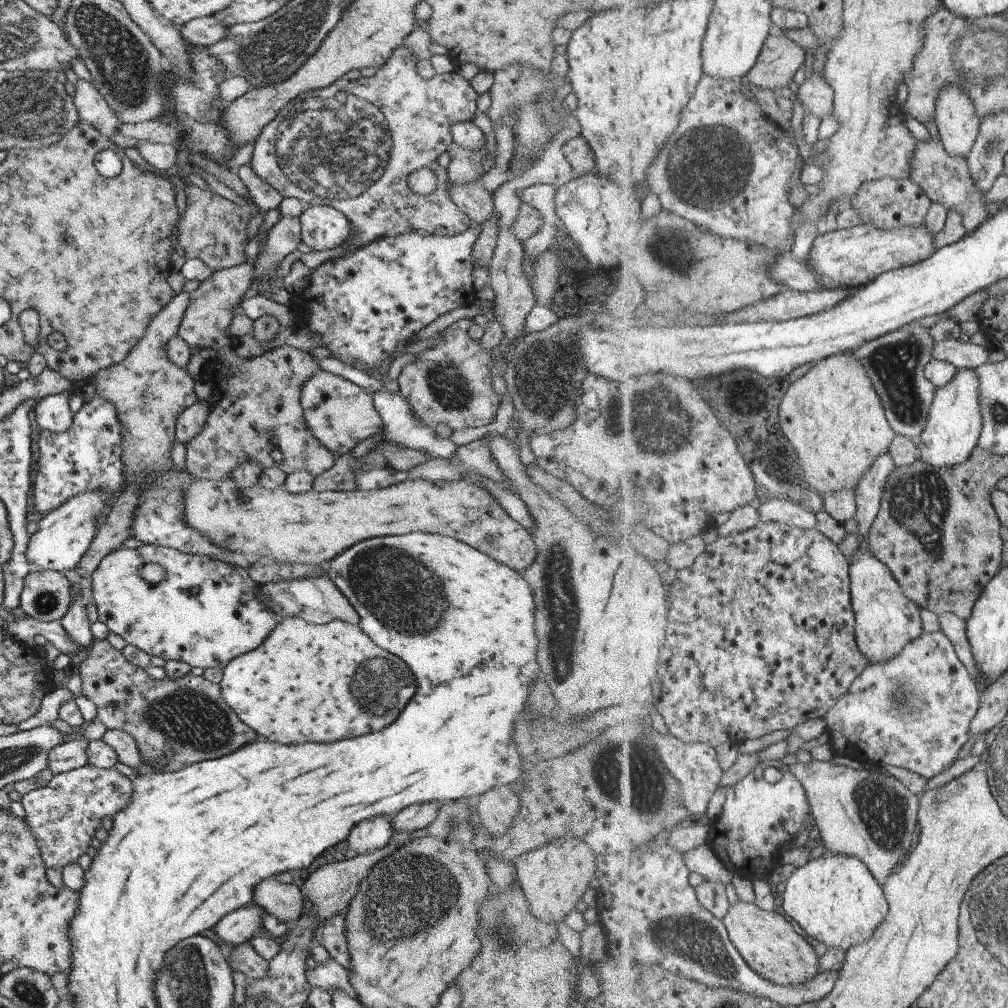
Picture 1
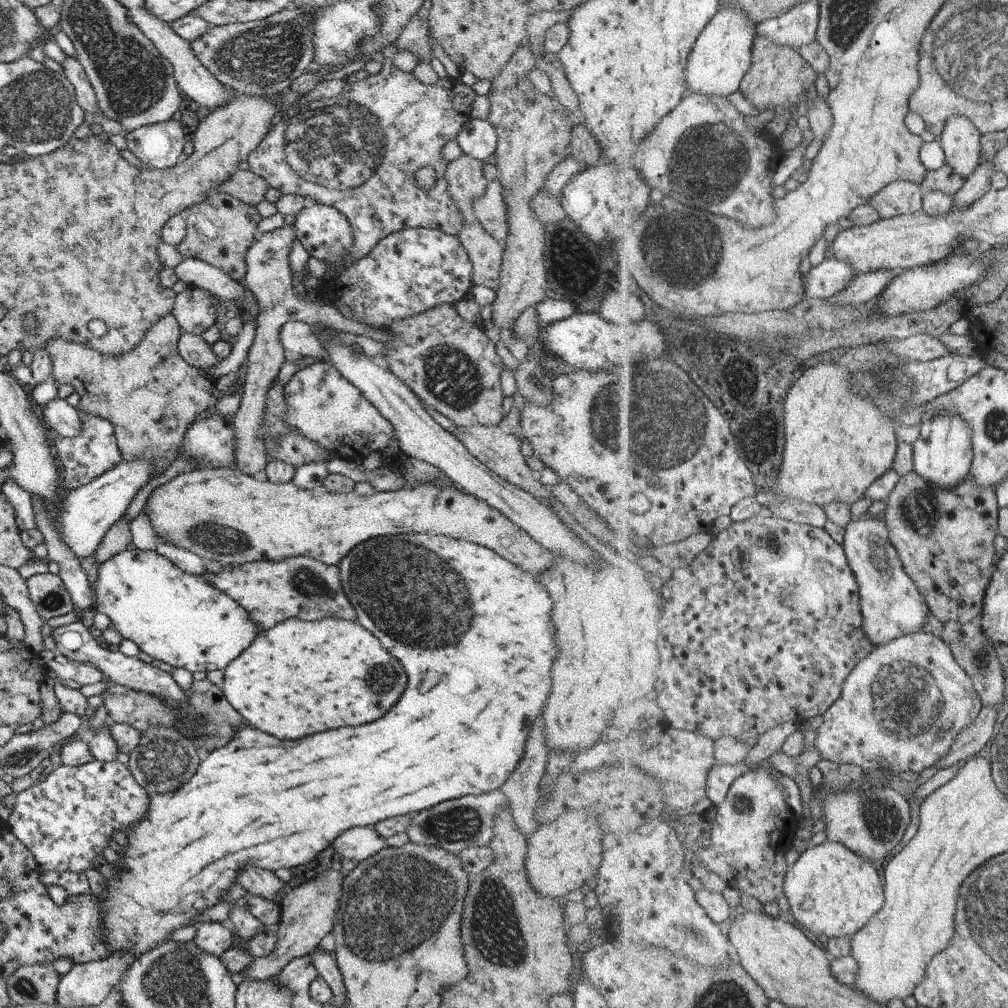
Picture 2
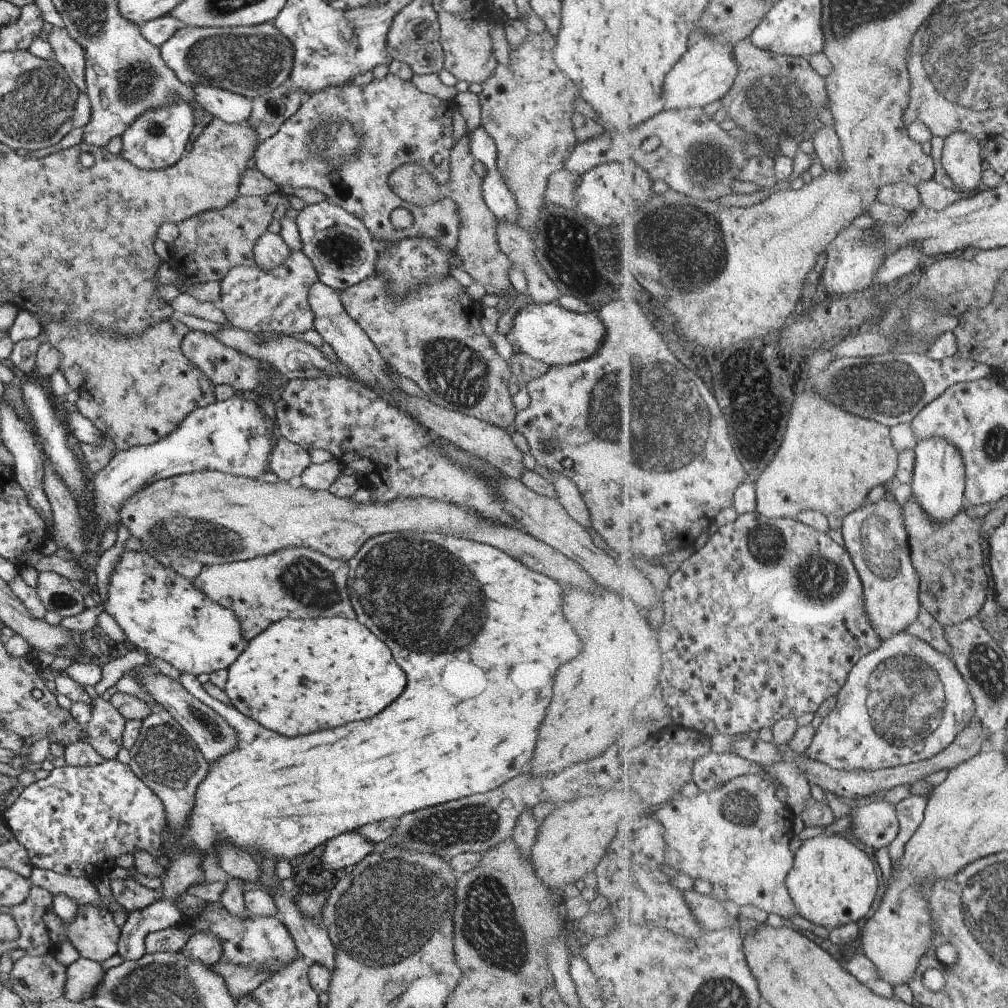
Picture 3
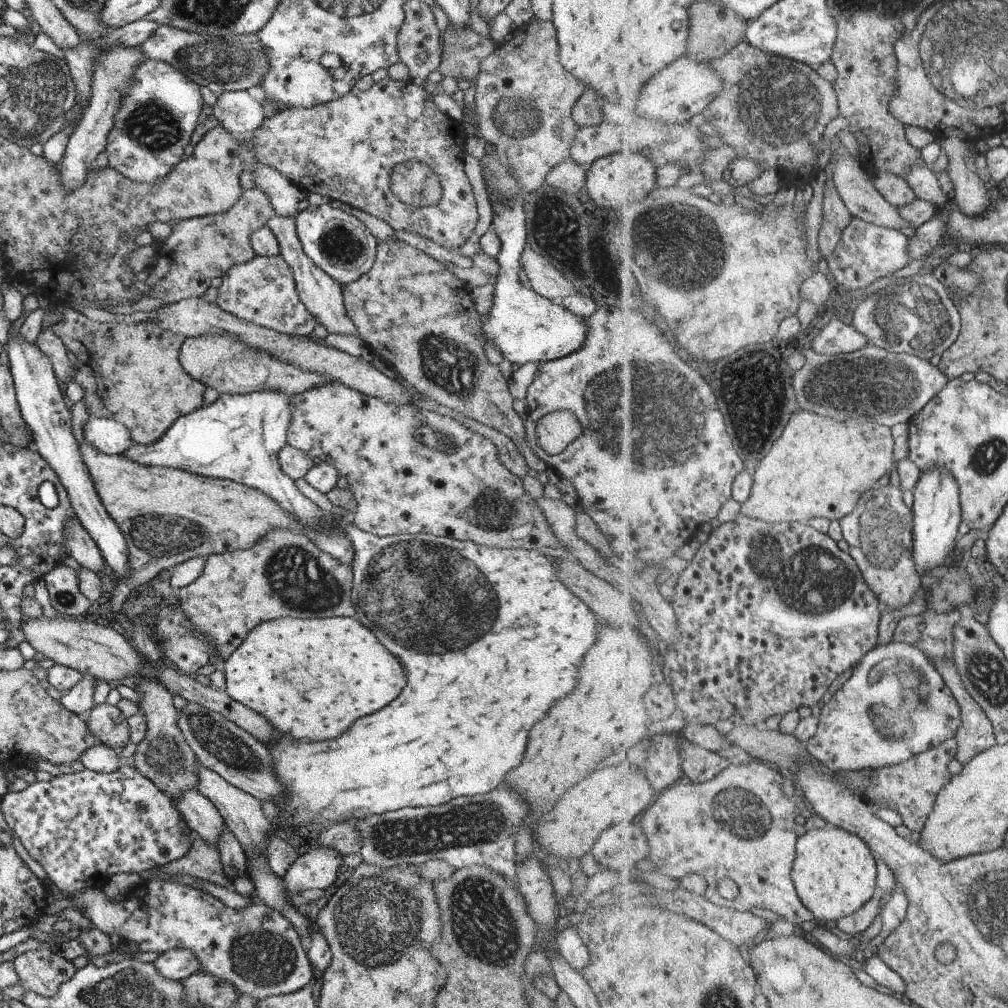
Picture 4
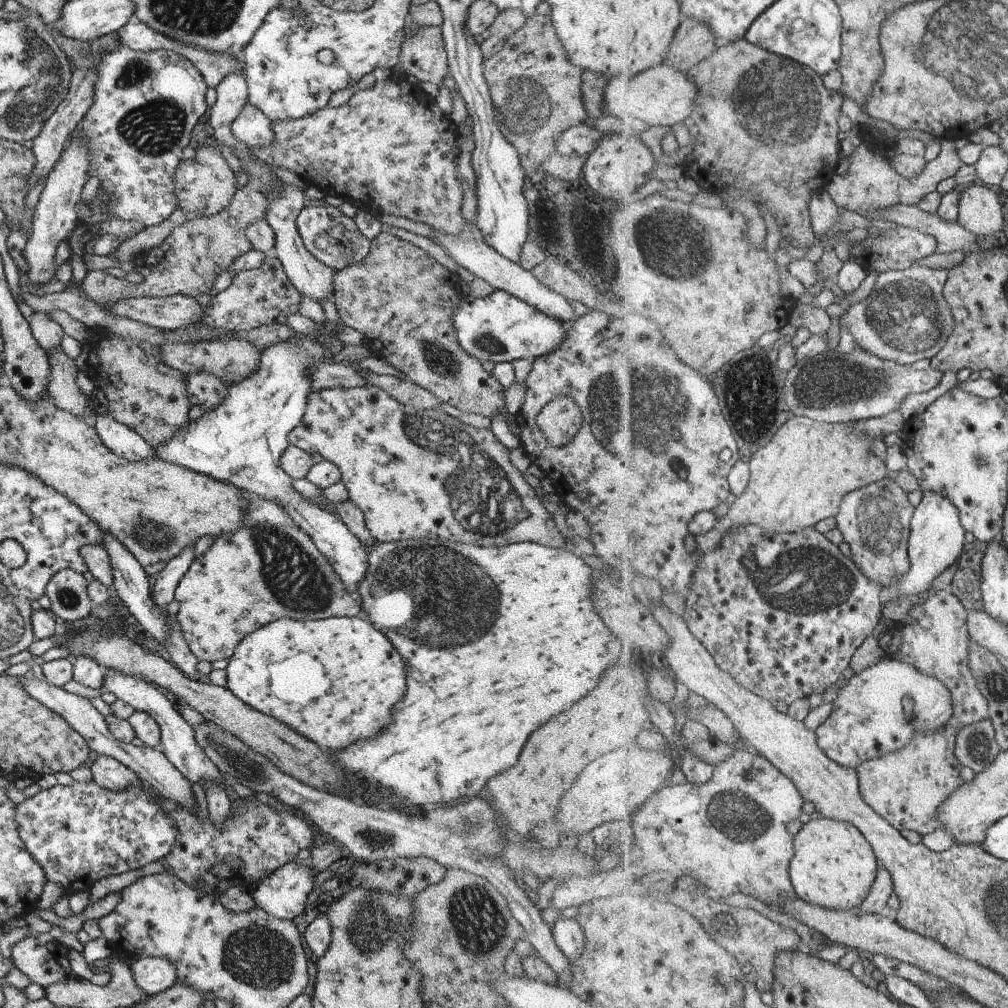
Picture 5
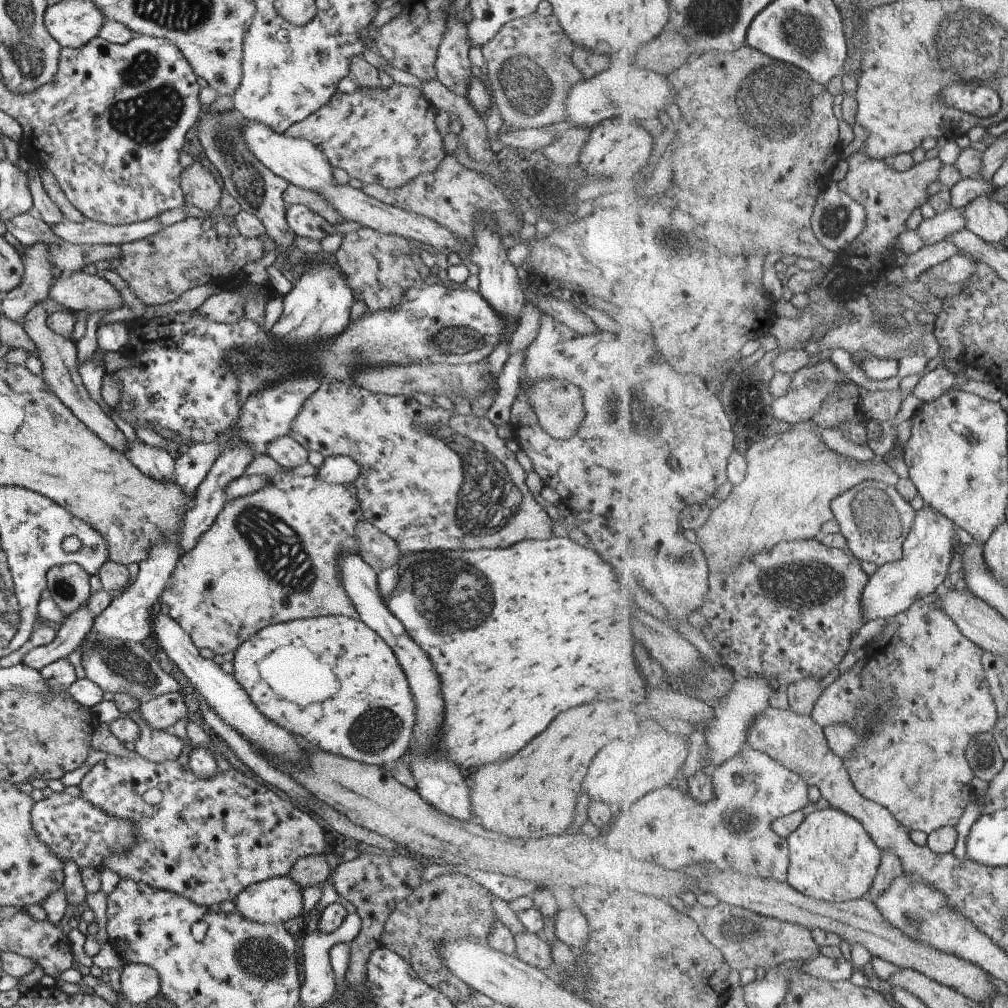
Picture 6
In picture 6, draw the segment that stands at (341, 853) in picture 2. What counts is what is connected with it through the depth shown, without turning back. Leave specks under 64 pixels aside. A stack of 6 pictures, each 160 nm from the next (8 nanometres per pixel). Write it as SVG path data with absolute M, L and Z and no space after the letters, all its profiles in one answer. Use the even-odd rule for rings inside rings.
M276 876L246 886L234 900L235 913L253 923L277 924L297 916L303 908L300 886L289 876Z

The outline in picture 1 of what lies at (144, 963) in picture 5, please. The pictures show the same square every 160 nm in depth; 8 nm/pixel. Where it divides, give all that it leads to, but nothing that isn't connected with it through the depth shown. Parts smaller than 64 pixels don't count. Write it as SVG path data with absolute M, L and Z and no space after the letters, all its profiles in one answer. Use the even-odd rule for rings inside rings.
M261 905L239 907L220 918L211 930L229 946L240 945L248 941L252 934L262 928L261 915L266 912Z

